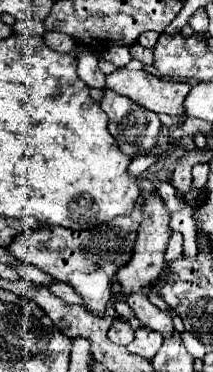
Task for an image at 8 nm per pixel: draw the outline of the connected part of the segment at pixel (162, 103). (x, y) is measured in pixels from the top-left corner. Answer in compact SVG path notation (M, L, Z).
M117 69L107 77L107 87L119 95L125 95L149 111L167 115L185 115L183 101L191 91L189 83L165 81L153 77L147 71L127 71Z

